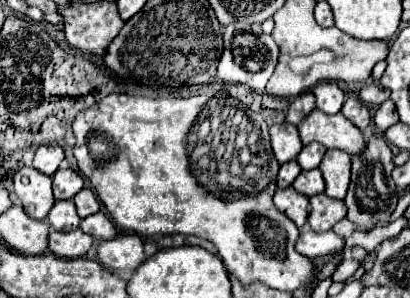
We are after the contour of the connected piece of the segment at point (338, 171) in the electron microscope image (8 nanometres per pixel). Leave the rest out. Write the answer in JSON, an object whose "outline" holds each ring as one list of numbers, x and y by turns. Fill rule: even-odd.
{"outline":[[328,151,318,167,326,181,326,195,344,199,350,183,350,155,342,151]]}

